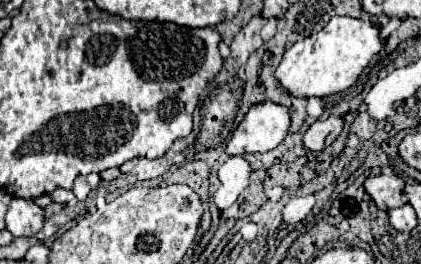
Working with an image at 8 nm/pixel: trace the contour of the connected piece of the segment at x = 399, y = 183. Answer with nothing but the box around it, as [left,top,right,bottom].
[364,175,404,209]

